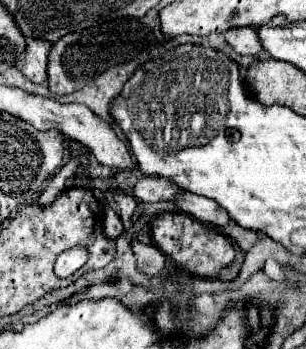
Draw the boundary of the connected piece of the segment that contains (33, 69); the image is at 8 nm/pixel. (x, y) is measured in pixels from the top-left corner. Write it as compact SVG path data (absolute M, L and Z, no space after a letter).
M29 39L25 49L25 65L21 73L33 81L33 83L45 83L47 81L47 53L51 49L51 43Z

